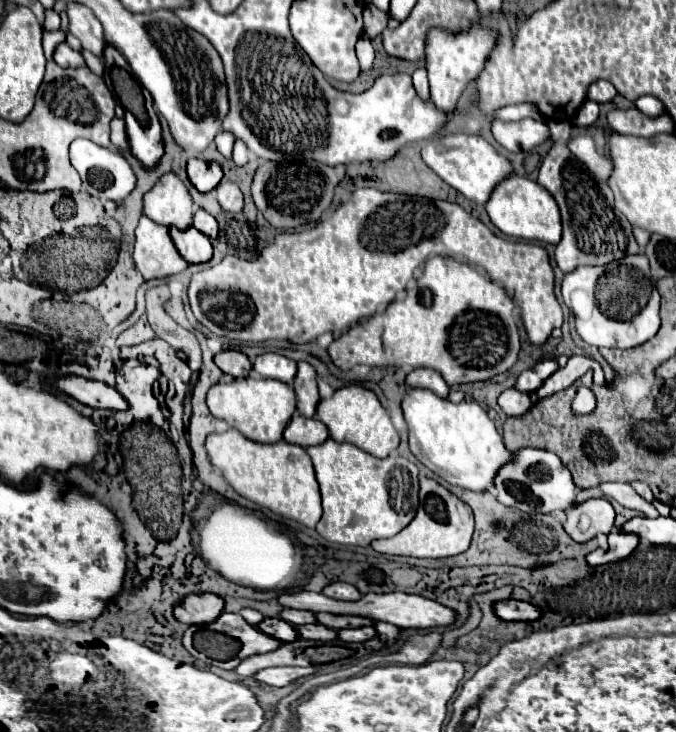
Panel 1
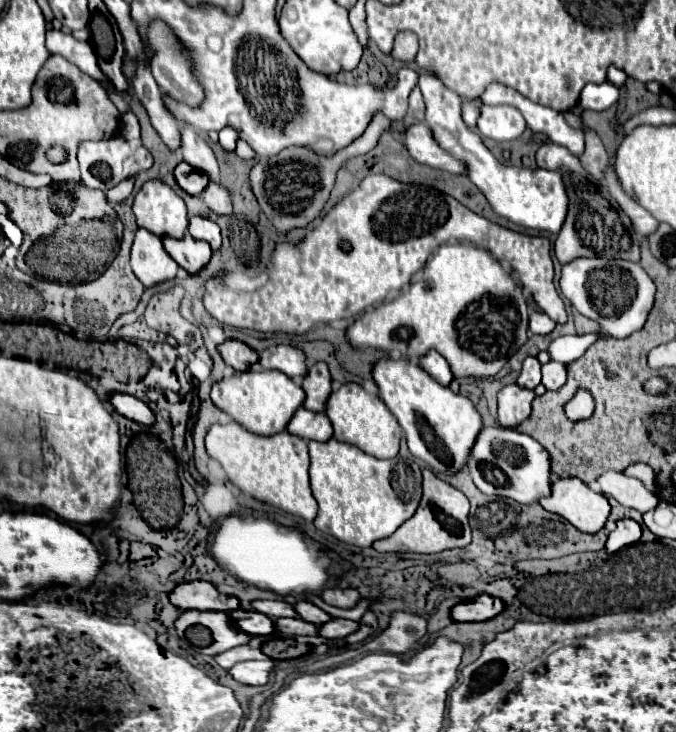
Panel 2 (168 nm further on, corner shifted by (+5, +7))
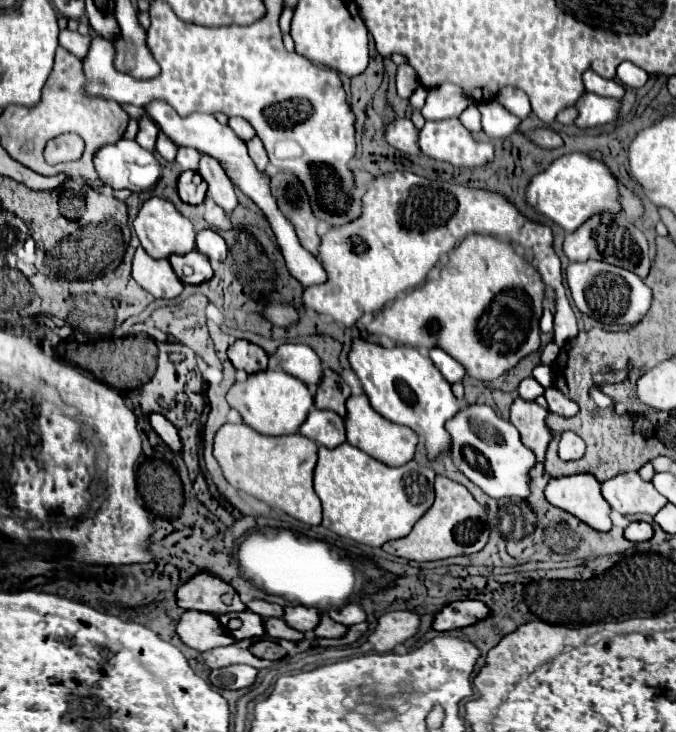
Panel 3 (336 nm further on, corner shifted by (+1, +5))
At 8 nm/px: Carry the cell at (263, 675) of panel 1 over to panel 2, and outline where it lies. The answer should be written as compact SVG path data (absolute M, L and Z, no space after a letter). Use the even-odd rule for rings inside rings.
M242 661L230 669L230 675L248 685L266 685L270 679L270 671L274 669L274 661Z

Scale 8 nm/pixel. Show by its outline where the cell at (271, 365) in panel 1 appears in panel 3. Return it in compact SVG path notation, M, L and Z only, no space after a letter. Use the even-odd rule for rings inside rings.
M280 345L276 351L276 357L280 361L280 367L298 377L300 381L304 381L312 391L318 387L320 379L322 379L322 365L320 365L320 357L314 353L314 349L310 349L308 345Z

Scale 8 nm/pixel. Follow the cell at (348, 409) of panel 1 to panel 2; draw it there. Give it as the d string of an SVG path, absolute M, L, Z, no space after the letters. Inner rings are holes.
M344 383L338 391L328 397L328 407L324 411L334 427L334 437L344 443L352 443L366 451L368 455L388 459L398 455L400 447L400 425L388 411L384 401L376 395L364 391L358 383Z

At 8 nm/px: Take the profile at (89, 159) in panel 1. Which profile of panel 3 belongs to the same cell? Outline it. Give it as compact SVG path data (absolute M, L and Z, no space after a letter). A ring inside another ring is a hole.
M128 139L100 149L94 157L94 167L100 179L112 189L130 189L134 193L150 191L160 179L158 159Z

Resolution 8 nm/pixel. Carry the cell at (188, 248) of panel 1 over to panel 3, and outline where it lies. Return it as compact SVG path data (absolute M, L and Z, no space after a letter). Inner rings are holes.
M192 251L188 255L172 255L168 261L184 285L200 285L210 281L214 275L210 261L198 251Z

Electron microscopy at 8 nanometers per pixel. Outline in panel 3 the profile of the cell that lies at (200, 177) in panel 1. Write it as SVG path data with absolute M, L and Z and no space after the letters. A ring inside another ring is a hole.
M184 171L178 179L178 193L184 203L200 205L206 197L206 181L194 171Z

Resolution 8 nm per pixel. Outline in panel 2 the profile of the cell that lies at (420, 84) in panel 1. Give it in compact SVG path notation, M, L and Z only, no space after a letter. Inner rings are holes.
M418 87L412 89L410 93L410 109L408 109L408 115L414 117L416 121L424 121L424 99L422 99L422 93Z

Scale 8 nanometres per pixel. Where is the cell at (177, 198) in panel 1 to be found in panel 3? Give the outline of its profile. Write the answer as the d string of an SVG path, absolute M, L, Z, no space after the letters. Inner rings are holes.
M152 197L142 205L138 217L134 219L134 231L136 231L138 239L140 239L140 245L154 259L168 259L172 253L186 255L186 253L194 251L194 245L196 245L194 243L196 233L194 233L192 223L186 217L182 217L170 201L160 199L160 197Z

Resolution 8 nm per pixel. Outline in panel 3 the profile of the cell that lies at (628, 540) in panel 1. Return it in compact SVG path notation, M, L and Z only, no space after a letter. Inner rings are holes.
M630 523L624 531L624 537L628 541L644 541L654 535L654 529L650 523Z

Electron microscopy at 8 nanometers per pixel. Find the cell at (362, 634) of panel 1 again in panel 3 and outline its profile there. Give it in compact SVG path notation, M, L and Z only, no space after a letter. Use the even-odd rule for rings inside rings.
M320 613L320 623L318 623L318 627L314 629L314 635L316 635L316 637L330 637L330 639L332 639L332 637L342 637L346 631L348 631L348 627L332 621L332 619L328 617L328 613Z

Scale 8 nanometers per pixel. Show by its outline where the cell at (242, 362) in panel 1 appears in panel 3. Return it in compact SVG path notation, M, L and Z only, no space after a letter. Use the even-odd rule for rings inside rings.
M234 341L228 349L228 357L236 369L244 369L246 373L264 371L268 363L266 351L250 341Z

